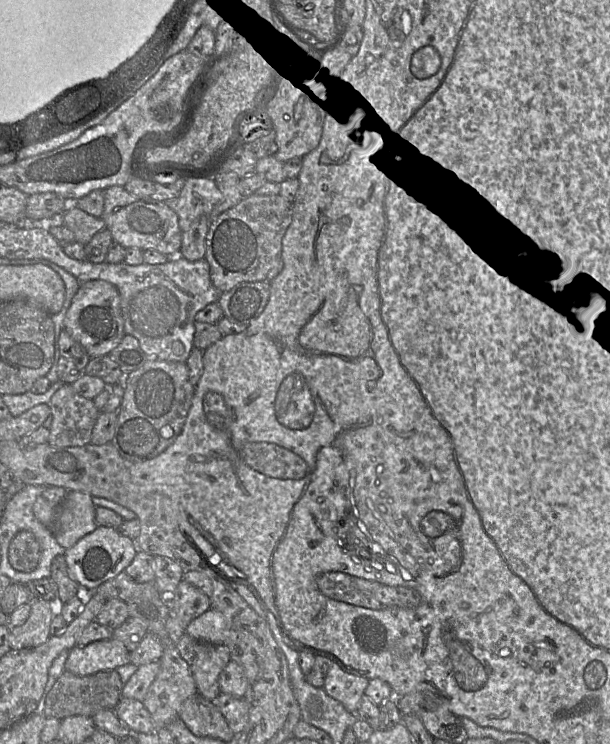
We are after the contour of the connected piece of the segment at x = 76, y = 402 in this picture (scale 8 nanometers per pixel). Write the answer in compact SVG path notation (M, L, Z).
M63 384L47 403L52 421L47 443L57 448L79 447L90 442L99 414L93 401L78 395L71 384Z

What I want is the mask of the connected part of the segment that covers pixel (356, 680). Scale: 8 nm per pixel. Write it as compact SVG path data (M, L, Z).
M331 662L323 689L348 712L356 714L368 683L367 678L349 674L338 664Z

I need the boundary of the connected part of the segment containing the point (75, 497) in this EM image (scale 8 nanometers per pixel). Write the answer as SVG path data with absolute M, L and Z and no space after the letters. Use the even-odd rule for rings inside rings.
M67 490L60 505L52 505L39 495L33 503L33 514L48 527L57 542L65 549L98 526L92 496L85 492Z

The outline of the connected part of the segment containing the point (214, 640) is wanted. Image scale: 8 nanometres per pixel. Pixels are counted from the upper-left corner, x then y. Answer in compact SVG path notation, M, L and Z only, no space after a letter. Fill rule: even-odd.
M210 608L192 620L185 633L189 636L212 644L223 644L226 638L226 621L217 610Z

